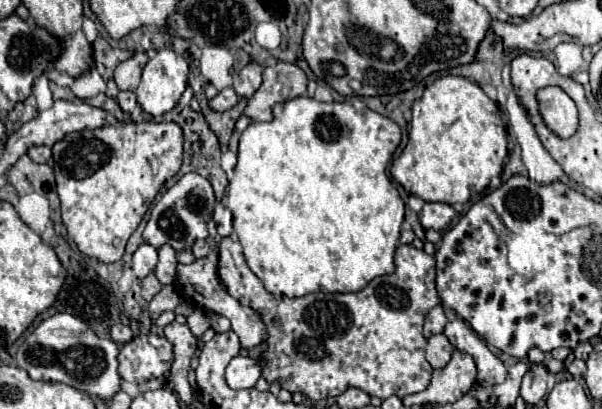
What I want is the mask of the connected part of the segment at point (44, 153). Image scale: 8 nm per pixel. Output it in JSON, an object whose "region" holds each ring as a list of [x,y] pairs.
{"region":[[[31,147],[29,149],[29,157],[35,163],[47,163],[51,159],[51,149],[49,147]]]}

